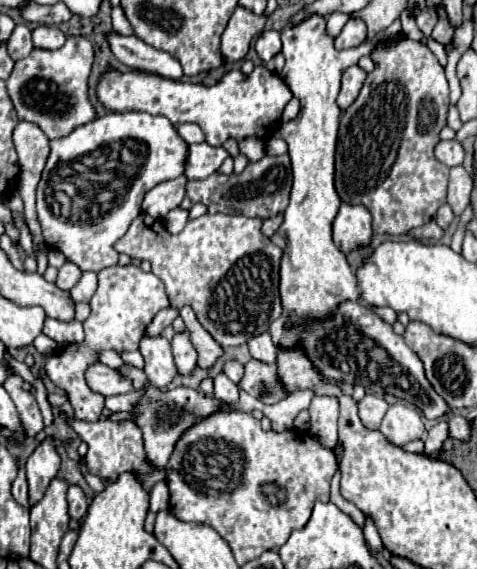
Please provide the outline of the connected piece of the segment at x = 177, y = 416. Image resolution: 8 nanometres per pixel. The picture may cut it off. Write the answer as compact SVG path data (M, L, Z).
M124 364L120 368L116 368L120 376L128 378L132 382L134 390L144 390L144 396L138 400L138 404L132 408L134 418L130 418L140 430L142 430L142 440L144 440L144 450L146 450L146 462L150 466L154 466L156 470L164 470L178 440L184 436L184 432L188 432L192 426L200 424L202 420L206 420L208 416L224 410L224 412L234 412L238 410L238 406L226 404L214 396L208 396L196 388L188 388L188 386L178 386L174 390L162 390L156 386L148 386L148 378L140 368L134 368L130 364Z

